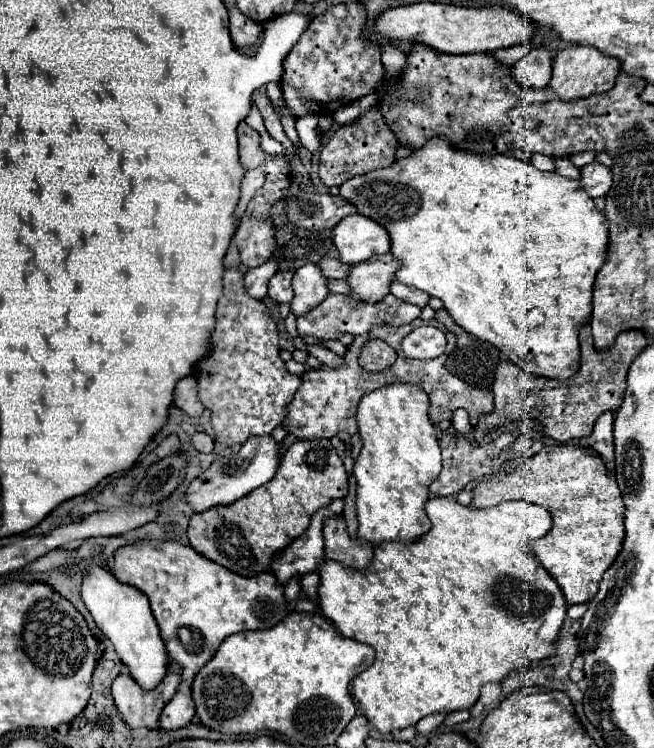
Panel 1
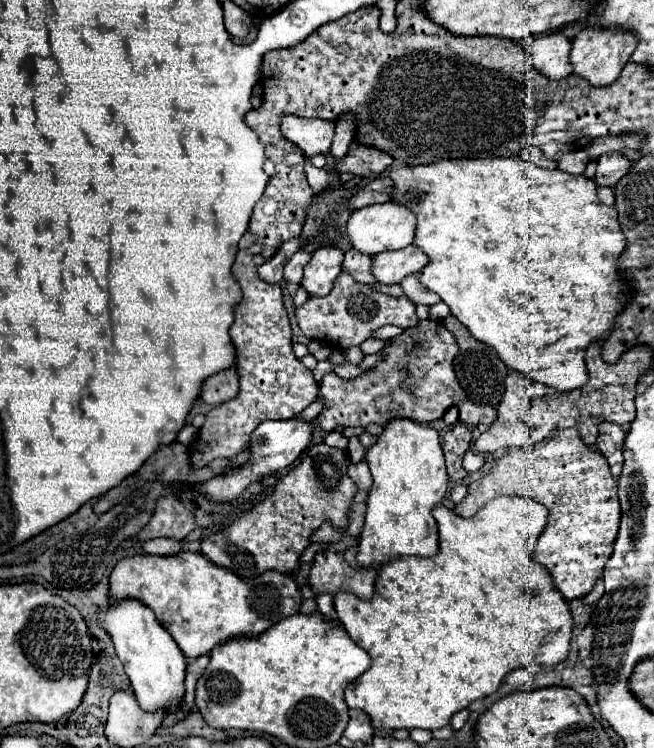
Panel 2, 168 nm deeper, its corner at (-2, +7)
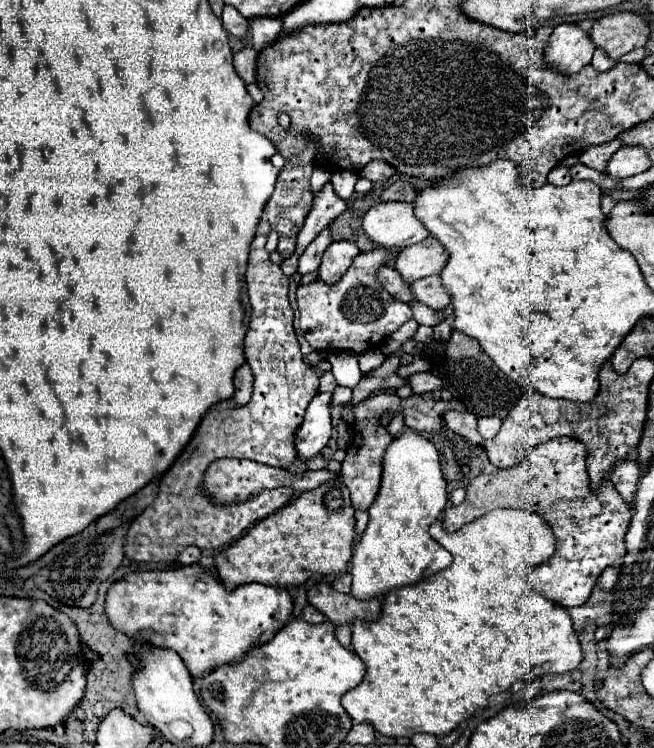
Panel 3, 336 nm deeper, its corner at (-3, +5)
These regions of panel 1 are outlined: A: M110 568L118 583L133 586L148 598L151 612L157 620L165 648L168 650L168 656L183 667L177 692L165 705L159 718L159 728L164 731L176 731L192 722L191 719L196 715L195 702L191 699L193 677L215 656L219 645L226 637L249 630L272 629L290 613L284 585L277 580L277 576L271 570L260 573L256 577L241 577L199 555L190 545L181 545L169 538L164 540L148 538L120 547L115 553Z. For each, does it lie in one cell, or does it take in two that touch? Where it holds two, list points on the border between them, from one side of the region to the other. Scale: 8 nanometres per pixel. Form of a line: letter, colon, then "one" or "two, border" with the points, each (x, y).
A: one

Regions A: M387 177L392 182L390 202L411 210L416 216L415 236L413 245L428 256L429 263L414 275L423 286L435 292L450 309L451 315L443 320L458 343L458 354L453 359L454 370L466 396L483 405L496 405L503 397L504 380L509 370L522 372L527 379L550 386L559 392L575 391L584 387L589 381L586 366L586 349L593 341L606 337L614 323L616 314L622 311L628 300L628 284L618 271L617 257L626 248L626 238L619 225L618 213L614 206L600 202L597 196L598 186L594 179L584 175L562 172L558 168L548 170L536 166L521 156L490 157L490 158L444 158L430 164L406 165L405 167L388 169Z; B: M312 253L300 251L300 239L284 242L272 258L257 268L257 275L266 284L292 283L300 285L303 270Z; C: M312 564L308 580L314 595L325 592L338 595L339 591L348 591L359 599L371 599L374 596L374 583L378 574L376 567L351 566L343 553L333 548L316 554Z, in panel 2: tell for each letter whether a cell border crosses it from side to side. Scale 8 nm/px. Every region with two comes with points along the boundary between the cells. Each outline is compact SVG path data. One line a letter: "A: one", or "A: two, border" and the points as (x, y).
A: two, border (451, 315), (473, 336), (489, 344), (509, 369)
B: two, border (299, 251), (284, 264), (281, 278), (283, 281)
C: one

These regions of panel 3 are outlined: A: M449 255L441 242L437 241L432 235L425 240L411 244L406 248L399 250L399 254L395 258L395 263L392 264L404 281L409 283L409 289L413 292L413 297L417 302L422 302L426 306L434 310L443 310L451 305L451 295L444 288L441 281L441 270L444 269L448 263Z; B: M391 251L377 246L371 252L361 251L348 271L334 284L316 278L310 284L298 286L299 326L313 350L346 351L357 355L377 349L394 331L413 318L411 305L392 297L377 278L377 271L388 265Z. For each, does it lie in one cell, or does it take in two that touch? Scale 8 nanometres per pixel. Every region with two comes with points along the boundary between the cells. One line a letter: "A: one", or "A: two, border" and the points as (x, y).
A: two, border (438, 275), (426, 275), (409, 283)
B: one

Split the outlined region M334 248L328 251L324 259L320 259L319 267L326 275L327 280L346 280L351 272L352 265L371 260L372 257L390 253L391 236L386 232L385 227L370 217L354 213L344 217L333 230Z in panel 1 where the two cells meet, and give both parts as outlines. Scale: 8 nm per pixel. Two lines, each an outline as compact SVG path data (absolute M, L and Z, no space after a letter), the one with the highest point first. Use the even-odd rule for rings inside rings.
M354 213L344 217L333 230L334 248L348 265L390 253L391 236L385 227L370 217Z
M336 248L328 251L325 258L320 259L320 263L318 264L323 275L326 275L327 280L346 280L352 268L352 265L341 262L340 254Z

